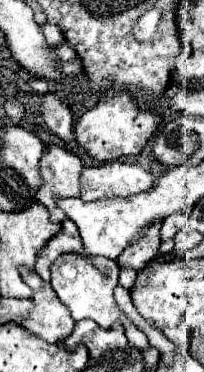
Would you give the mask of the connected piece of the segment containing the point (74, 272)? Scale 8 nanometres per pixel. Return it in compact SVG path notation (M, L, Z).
M65 254L51 266L51 286L57 292L59 300L69 308L71 318L75 322L89 318L97 322L101 328L109 328L109 326L115 326L115 322L119 322L125 328L125 334L131 346L145 352L149 348L147 336L137 326L131 324L127 314L115 302L113 290L117 286L117 280L119 280L119 266L115 260L109 260L109 258L99 258L99 256L85 258L79 254Z

